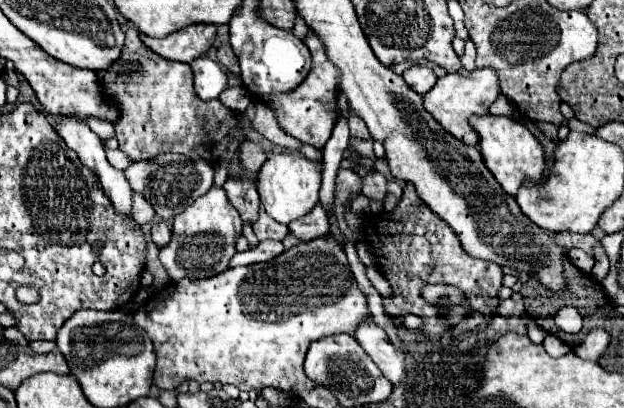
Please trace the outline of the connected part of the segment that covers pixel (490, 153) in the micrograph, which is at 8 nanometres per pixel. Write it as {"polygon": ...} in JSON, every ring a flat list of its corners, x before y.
{"polygon":[[472,115,470,117,472,129,480,137,480,155,490,173,502,185,508,195,516,195,522,181,540,181,544,171,544,151,536,137,512,117,496,117,496,115]]}

